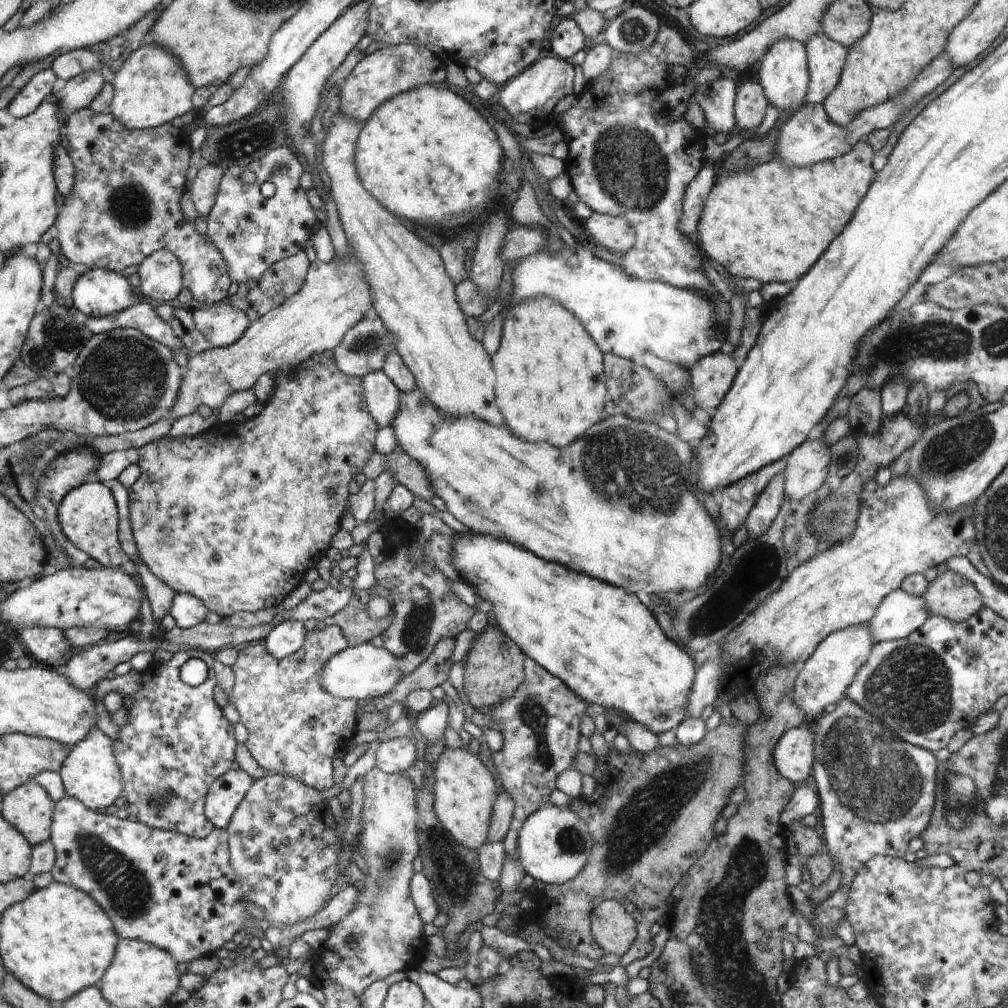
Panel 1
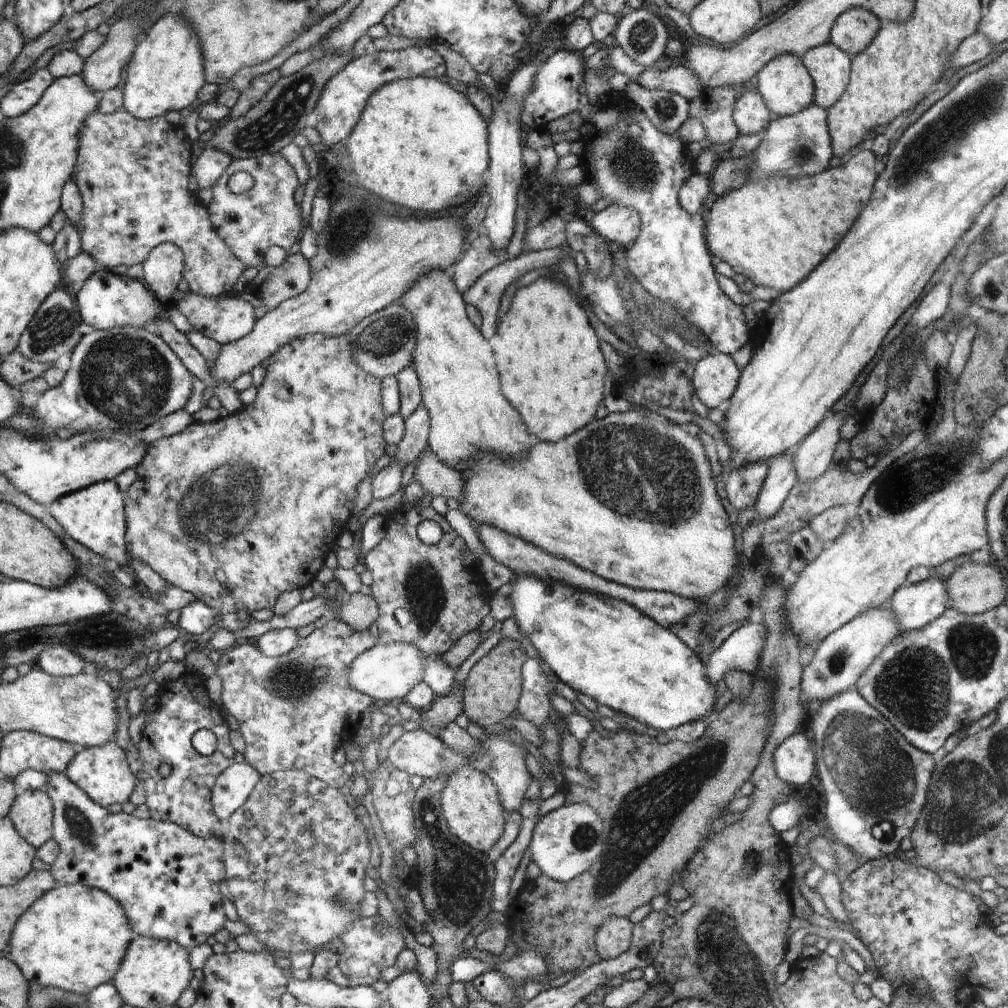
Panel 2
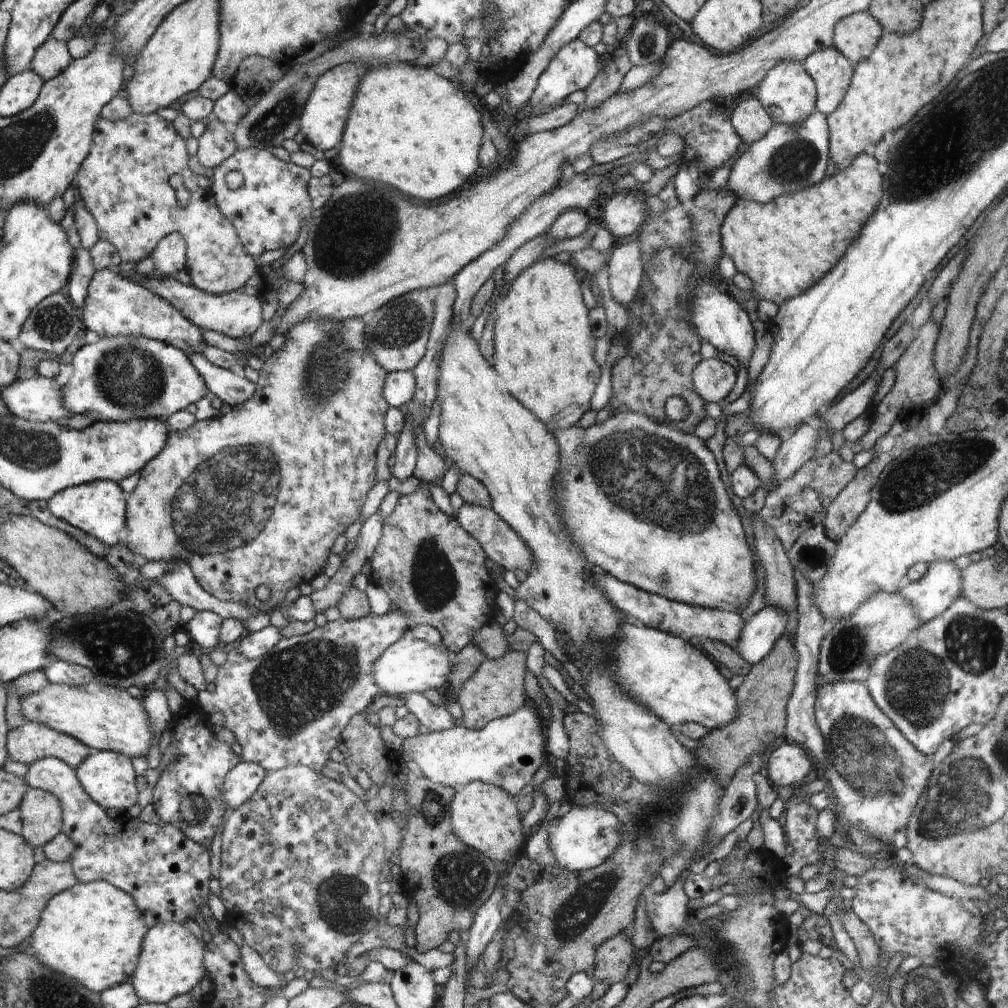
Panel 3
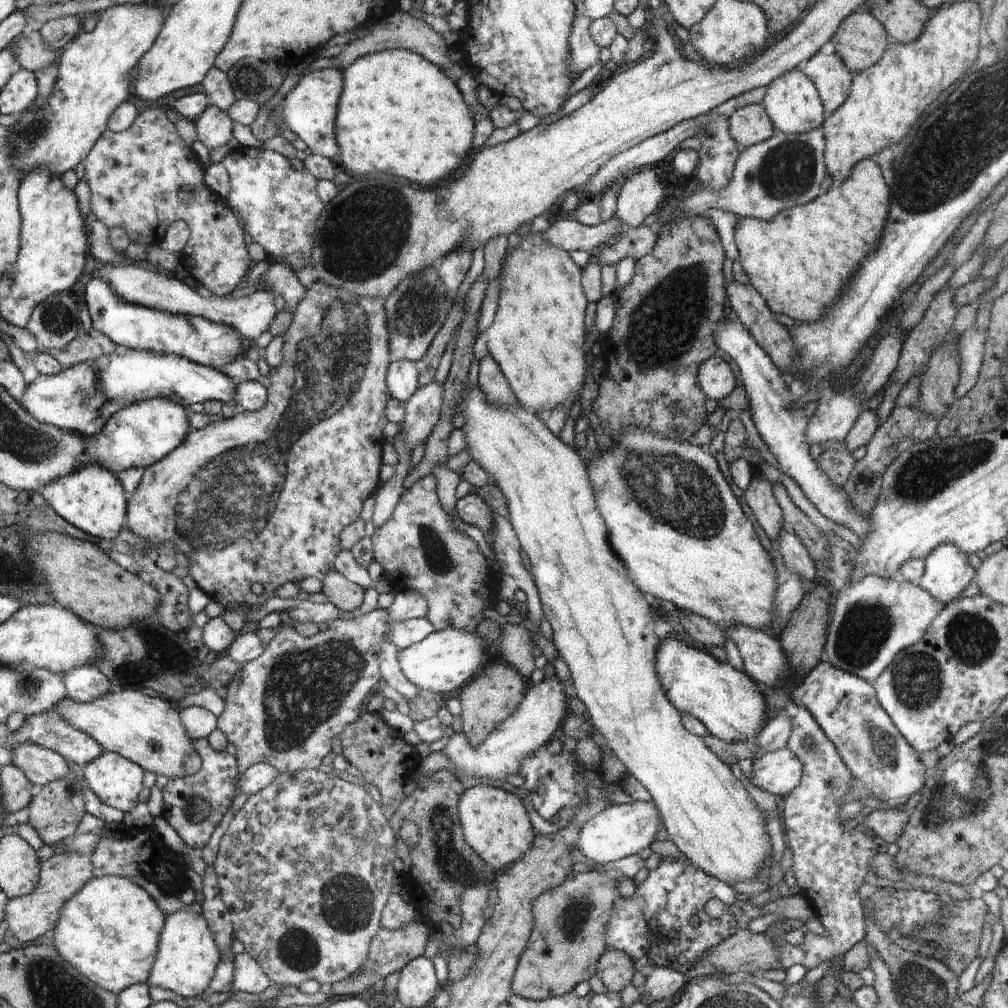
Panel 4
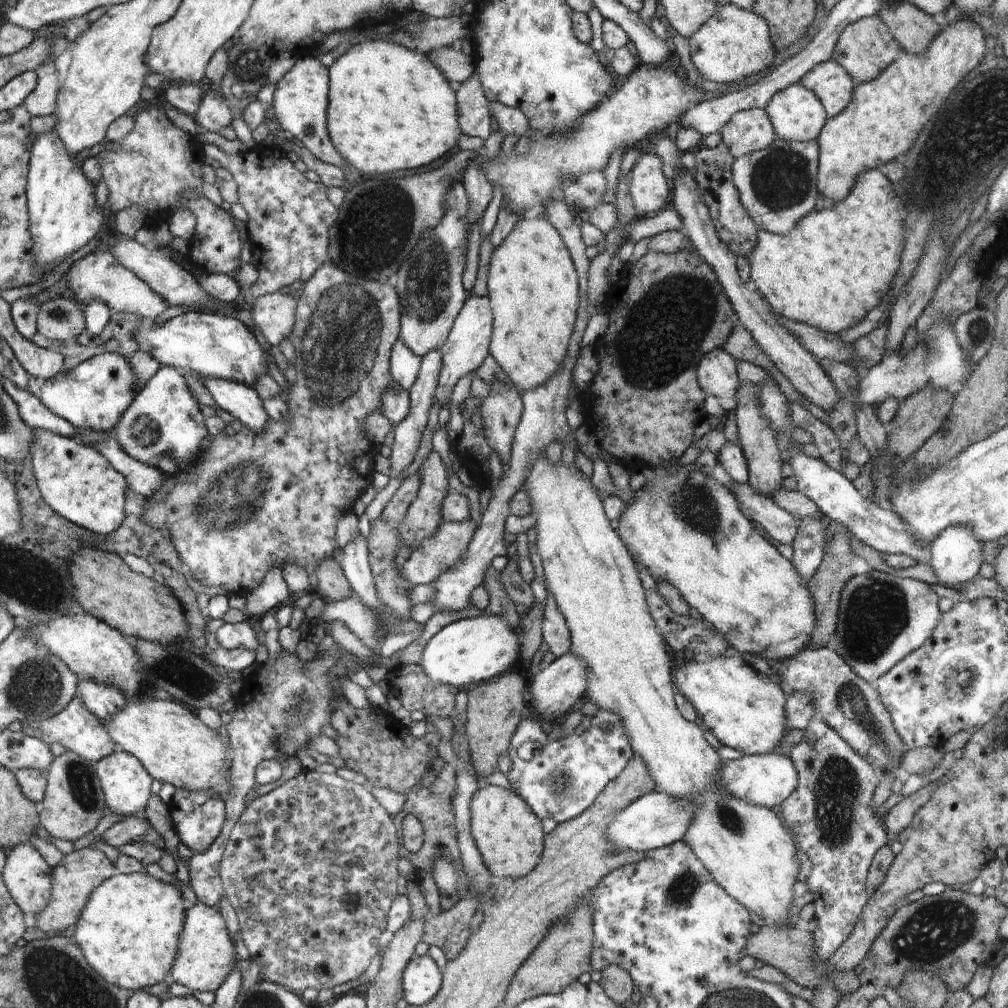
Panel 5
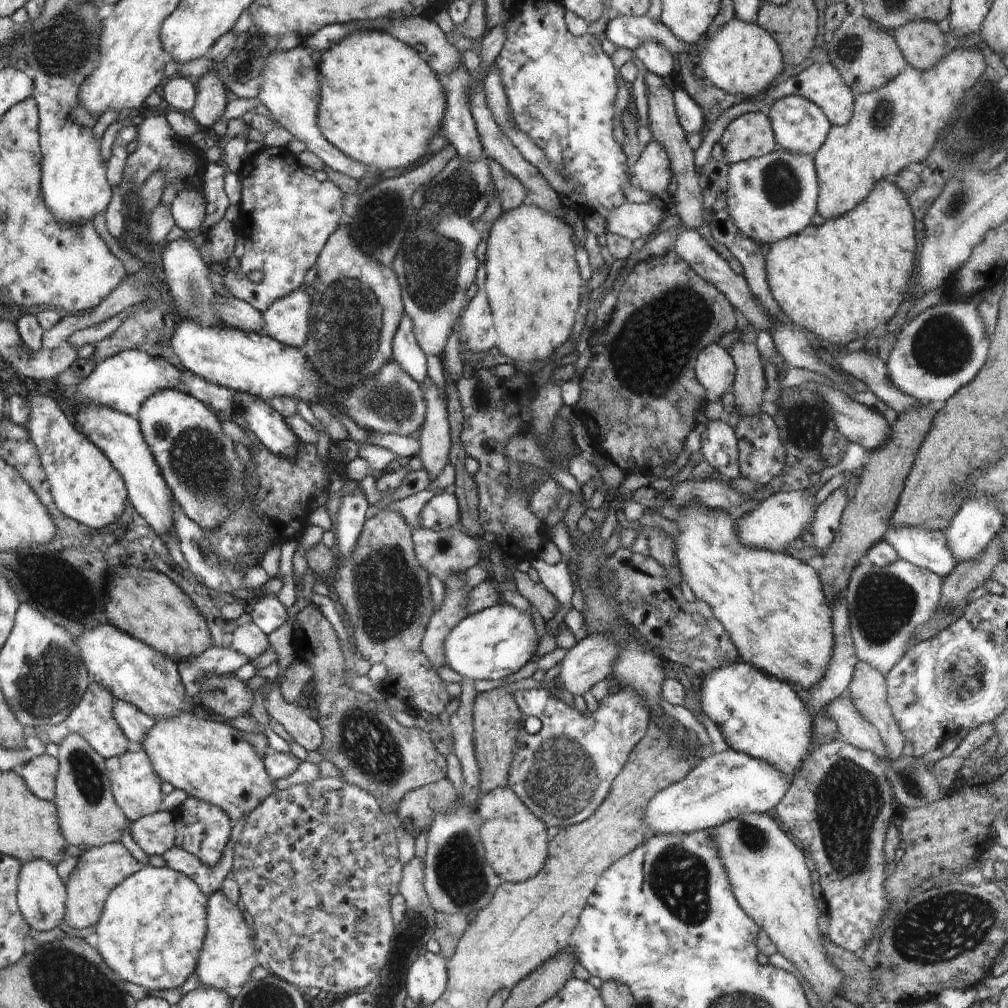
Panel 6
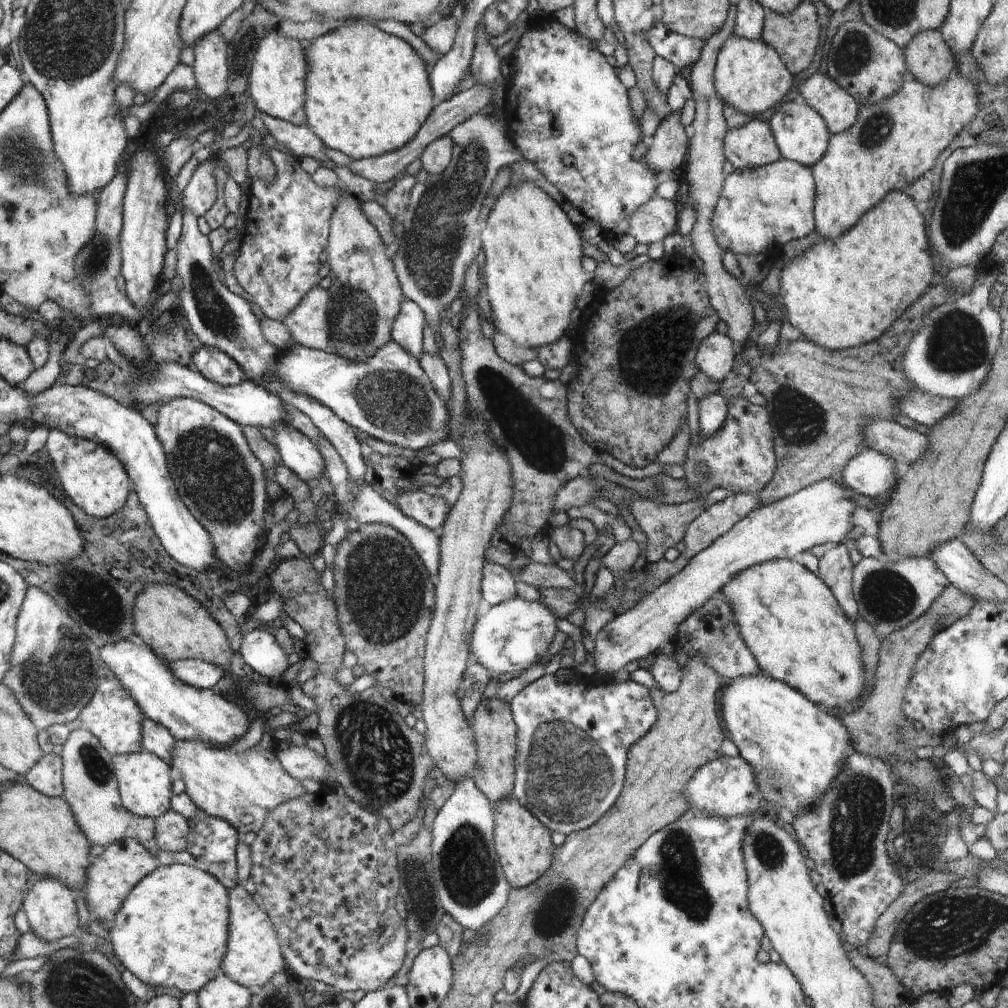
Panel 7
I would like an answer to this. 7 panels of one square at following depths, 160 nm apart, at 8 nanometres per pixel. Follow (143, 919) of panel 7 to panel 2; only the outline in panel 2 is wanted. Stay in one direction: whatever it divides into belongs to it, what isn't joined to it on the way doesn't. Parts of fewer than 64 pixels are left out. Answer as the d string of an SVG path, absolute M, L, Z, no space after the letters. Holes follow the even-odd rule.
M82 883L58 885L20 918L9 941L9 956L32 986L64 989L86 997L101 984L113 982L137 935L123 906L110 893Z

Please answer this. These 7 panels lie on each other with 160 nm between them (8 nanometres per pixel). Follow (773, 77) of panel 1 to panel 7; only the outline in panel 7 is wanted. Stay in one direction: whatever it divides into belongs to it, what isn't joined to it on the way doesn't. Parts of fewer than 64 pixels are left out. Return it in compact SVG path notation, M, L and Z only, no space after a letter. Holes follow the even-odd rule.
M782 101L773 110L769 127L774 135L781 156L785 159L800 163L801 165L812 167L827 151L829 145L830 132L826 123L818 111L814 111L804 102Z

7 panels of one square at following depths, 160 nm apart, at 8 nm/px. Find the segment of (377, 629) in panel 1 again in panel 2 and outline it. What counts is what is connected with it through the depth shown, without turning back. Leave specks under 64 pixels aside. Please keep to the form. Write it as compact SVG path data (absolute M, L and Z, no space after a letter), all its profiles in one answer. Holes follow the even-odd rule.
M352 593L341 608L340 618L355 631L365 631L377 619L379 610L373 596Z

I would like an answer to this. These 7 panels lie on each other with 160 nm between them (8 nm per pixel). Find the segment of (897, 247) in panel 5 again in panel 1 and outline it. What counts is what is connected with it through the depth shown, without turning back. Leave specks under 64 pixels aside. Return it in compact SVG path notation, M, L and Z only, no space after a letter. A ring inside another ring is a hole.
M862 140L856 143L851 148L851 151L847 152L845 155L836 157L832 160L825 160L823 163L813 164L811 167L802 167L801 169L798 167L786 166L776 158L773 158L770 162L756 165L748 171L741 169L740 171L729 171L726 173L724 170L720 170L718 166L718 175L716 176L712 190L703 206L703 216L700 217L698 223L698 245L702 250L703 256L715 264L722 264L730 275L742 278L754 278L754 280L759 280L763 284L777 281L786 282L786 284L792 286L794 280L800 280L812 268L812 265L816 264L816 261L826 252L832 240L834 240L836 236L844 230L844 227L852 221L855 210L858 208L860 201L864 198L869 186L875 179L875 172L872 169L872 158L874 156L875 153L872 147L866 140Z

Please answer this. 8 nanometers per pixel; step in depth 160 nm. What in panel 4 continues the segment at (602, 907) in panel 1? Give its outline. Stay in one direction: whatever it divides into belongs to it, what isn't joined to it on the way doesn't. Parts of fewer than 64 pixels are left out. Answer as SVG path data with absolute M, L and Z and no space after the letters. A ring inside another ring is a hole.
M606 951L597 962L595 975L609 991L624 993L631 989L635 968L632 959L620 951Z

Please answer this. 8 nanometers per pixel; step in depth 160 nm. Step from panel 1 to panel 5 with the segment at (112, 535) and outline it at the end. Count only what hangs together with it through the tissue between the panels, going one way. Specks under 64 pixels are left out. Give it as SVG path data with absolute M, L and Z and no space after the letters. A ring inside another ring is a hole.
M34 429L33 443L29 448L29 459L36 475L39 491L44 500L60 516L72 521L78 526L91 530L99 535L109 535L116 528L122 526L124 518L124 494L126 494L126 481L122 473L118 474L116 468L109 460L92 446L75 440L72 437L62 436L48 429Z

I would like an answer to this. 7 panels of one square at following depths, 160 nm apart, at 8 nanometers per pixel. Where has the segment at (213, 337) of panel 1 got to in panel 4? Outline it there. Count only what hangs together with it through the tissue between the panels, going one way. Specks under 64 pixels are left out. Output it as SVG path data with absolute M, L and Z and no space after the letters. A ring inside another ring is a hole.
M93 263L90 270L96 278L108 280L112 284L112 290L122 300L128 300L130 304L140 304L170 314L206 318L210 322L218 322L227 328L234 328L238 336L248 343L253 343L262 332L269 330L279 310L275 304L275 296L268 291L256 291L239 298L218 297L207 292L192 290L188 284L174 276L166 276L145 263L121 265Z

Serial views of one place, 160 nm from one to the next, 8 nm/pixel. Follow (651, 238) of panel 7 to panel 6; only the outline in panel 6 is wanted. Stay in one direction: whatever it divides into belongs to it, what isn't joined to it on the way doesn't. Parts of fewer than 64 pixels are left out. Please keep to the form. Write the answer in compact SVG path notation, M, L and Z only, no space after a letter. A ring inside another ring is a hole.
M658 200L647 203L626 201L607 218L607 232L619 234L634 242L637 238L650 239L659 233L664 211Z

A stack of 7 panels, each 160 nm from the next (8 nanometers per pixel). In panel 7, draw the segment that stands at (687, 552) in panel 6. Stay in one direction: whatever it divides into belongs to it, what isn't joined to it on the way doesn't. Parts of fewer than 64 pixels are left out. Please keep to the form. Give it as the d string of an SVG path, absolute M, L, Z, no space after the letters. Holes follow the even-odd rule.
M798 558L776 559L743 570L722 590L727 595L740 636L754 655L761 674L799 690L808 700L828 712L844 715L859 709L867 696L867 668L863 648L857 641L854 621L849 619L835 594Z

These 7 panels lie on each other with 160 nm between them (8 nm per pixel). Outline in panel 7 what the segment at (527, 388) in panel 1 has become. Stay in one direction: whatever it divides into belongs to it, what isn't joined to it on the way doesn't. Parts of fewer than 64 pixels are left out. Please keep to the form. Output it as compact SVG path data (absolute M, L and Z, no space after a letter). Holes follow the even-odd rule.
M527 180L509 185L496 199L481 231L485 254L483 278L496 330L507 334L517 345L536 350L556 342L566 334L570 313L576 308L584 284L591 279L582 266L584 254L577 226L544 189Z

